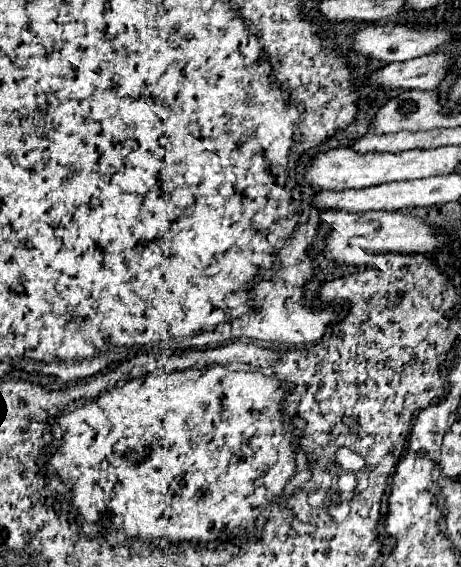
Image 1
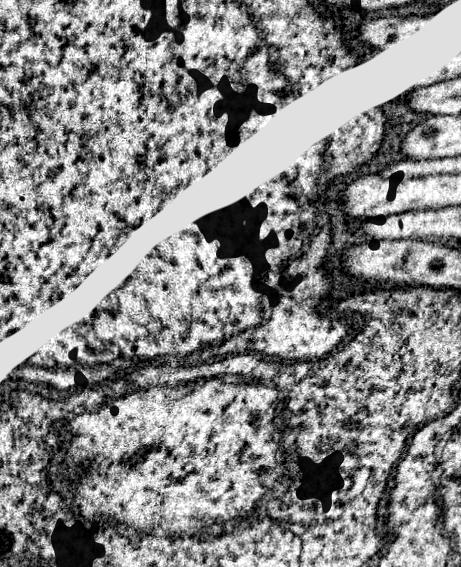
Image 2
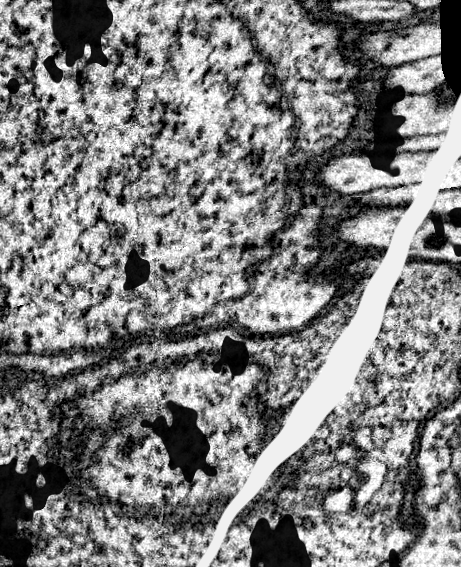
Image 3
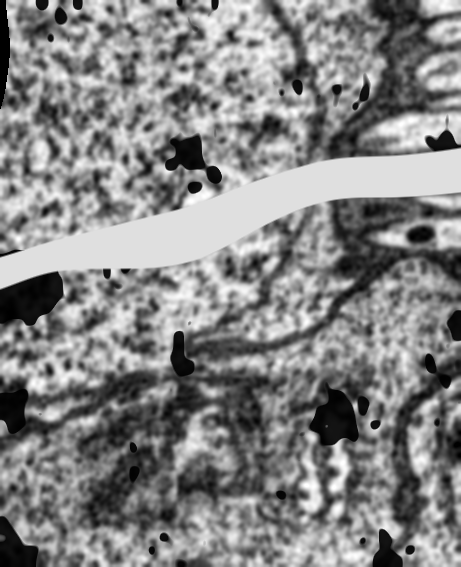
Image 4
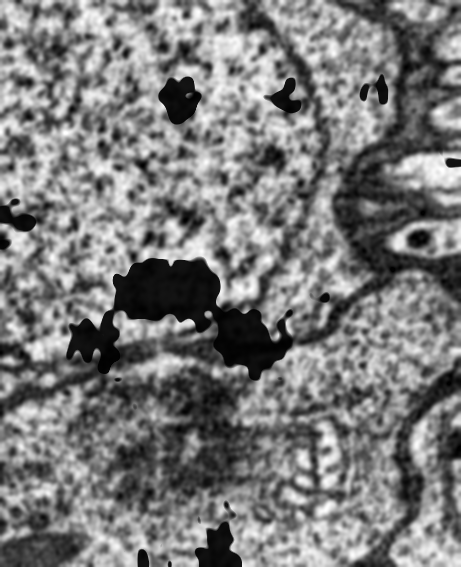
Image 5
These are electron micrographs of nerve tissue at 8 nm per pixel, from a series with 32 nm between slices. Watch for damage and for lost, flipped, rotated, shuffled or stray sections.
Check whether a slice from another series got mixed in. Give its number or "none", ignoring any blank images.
none

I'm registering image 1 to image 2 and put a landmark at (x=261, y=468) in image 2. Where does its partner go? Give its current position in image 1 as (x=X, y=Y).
(x=264, y=466)

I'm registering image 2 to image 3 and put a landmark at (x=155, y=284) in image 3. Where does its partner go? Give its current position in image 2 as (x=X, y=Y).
(x=168, y=310)

